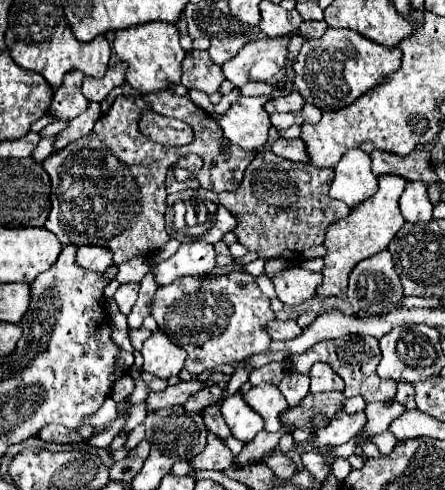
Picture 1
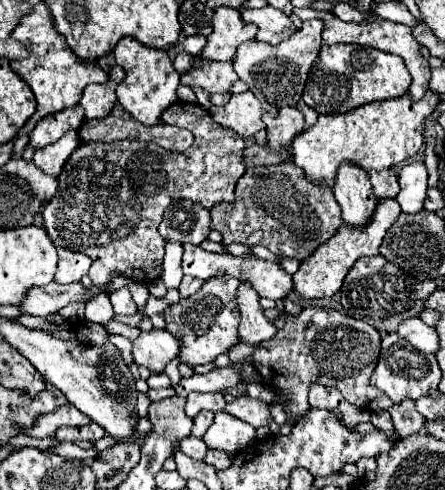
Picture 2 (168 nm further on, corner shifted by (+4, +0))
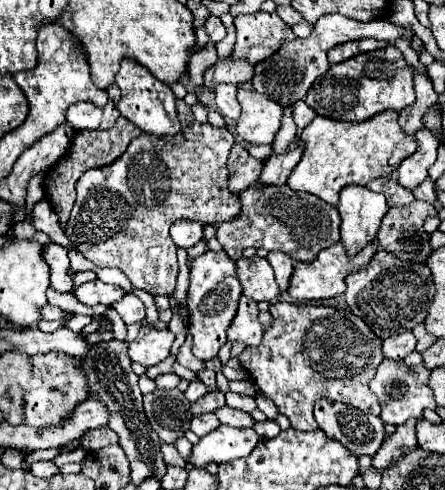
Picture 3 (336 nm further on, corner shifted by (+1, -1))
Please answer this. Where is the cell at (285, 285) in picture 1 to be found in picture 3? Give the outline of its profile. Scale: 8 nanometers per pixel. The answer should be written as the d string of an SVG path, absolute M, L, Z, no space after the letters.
M239 258L235 260L237 266L237 278L243 286L243 294L261 302L273 302L279 296L279 288L275 282L275 274L267 258Z

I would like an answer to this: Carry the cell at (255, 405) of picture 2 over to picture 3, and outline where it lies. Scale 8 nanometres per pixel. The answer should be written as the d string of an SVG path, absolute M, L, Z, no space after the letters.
M223 406L223 408L215 410L215 414L221 420L221 424L229 424L229 426L237 426L237 428L249 428L249 426L255 424L251 414L247 414L243 410L229 408L229 406Z

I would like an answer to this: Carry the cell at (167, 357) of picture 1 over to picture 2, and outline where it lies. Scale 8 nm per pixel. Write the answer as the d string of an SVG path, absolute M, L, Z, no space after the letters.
M152 329L140 333L132 341L132 357L138 367L148 367L150 371L164 371L166 363L178 355L178 339L166 329Z

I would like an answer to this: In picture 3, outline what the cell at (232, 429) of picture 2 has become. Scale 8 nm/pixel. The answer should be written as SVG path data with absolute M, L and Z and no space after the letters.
M221 424L193 446L191 462L195 464L195 468L205 468L205 464L209 462L231 462L235 458L247 456L257 442L259 438L253 428L233 428Z

